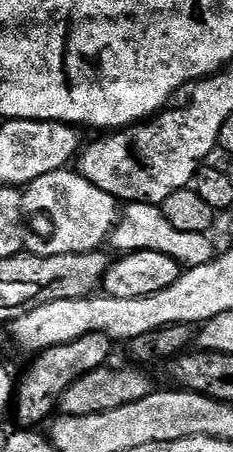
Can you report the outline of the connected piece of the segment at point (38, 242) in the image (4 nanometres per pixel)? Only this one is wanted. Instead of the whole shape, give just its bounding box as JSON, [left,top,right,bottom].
[22,167,120,256]

